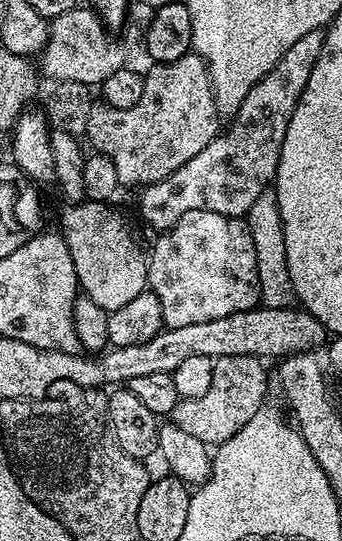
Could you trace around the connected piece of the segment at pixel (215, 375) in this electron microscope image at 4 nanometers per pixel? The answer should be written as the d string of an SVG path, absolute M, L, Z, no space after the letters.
M227 355L214 360L211 387L199 399L181 399L173 408L172 424L183 427L187 435L195 435L207 447L222 445L239 431L266 404L265 392L271 377L265 374L266 362L251 355Z

